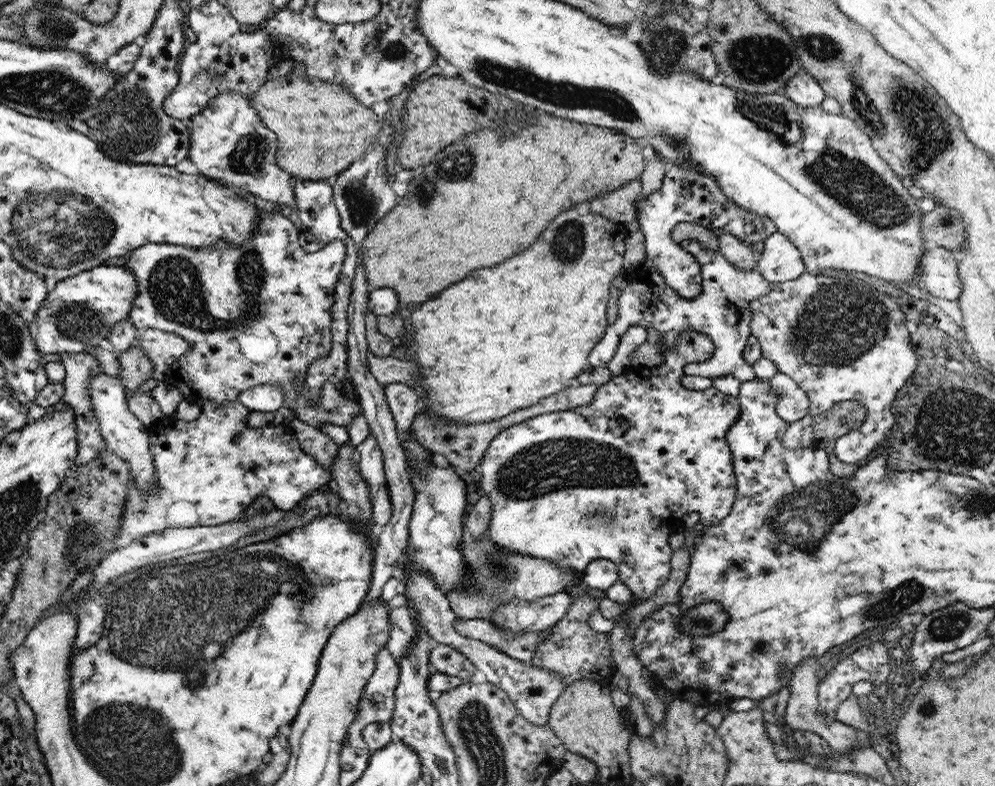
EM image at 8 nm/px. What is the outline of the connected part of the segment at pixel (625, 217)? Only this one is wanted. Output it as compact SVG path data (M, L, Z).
M636 179L615 191L598 194L588 202L585 208L610 222L628 226L635 221L634 204L642 191L641 179Z

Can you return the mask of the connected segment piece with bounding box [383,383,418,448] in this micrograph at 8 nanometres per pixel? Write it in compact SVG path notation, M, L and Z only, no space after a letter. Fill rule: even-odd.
M392 383L383 388L387 398L388 407L394 416L396 429L398 429L398 439L403 448L403 442L408 436L411 425L417 415L416 405L418 396L410 387L405 387L402 383Z

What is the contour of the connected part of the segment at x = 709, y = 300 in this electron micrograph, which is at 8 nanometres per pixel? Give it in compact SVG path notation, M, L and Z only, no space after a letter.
M776 231L760 246L754 244L757 267L752 270L738 270L723 254L709 249L697 240L683 240L679 244L685 255L696 259L701 274L701 292L694 298L684 298L664 283L664 277L645 260L640 270L626 275L628 285L618 298L618 316L612 327L604 332L604 338L596 344L590 354L592 367L606 367L614 358L623 334L632 326L649 327L657 330L664 338L662 344L673 347L683 332L698 332L708 335L715 344L710 360L692 362L685 365L684 372L690 376L714 377L733 374L740 382L755 379L755 372L744 362L744 352L748 352L748 340L752 340L752 303L757 298L770 293L770 283L785 282L800 277L806 272L804 261L798 249L783 234Z

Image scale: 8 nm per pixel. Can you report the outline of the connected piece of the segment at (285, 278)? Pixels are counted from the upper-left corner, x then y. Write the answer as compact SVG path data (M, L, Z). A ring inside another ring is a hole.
M281 212L259 214L259 227L239 247L220 241L206 248L184 245L146 243L138 247L125 264L136 276L138 297L133 302L129 318L138 328L159 329L184 337L193 344L191 352L176 359L166 372L167 380L182 393L187 401L212 400L218 404L236 402L239 396L261 384L275 384L284 389L285 406L295 412L295 418L313 427L317 424L336 424L351 432L359 423L361 406L344 398L335 384L324 383L320 401L313 405L306 392L307 371L313 362L331 352L331 324L334 319L336 288L340 280L345 257L342 240L332 241L316 253L305 252L298 246L298 229ZM293 382L301 382L302 390L296 392Z

